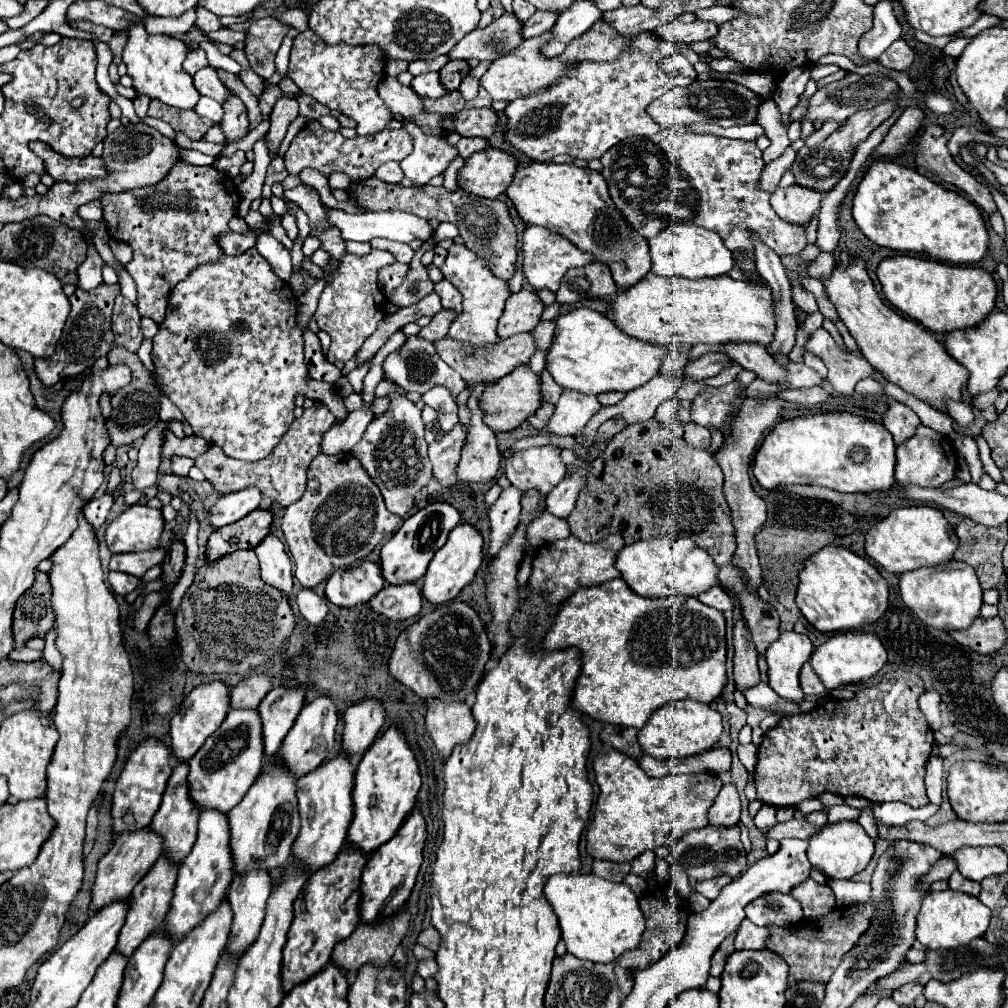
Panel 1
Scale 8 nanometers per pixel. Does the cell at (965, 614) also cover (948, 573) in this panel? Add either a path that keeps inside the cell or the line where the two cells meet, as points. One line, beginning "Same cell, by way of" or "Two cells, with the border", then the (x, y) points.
Same cell, by way of (954, 603)

